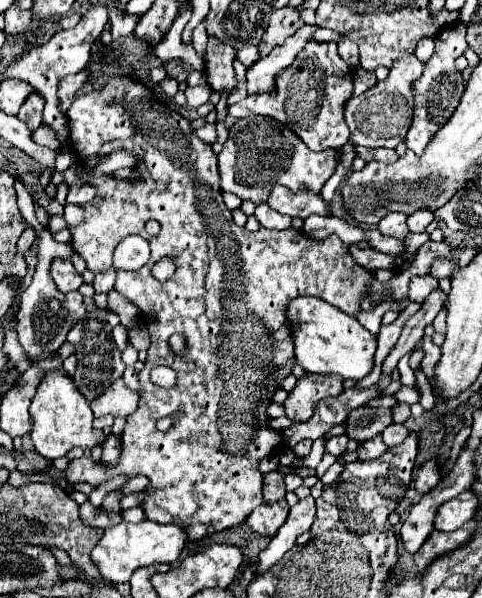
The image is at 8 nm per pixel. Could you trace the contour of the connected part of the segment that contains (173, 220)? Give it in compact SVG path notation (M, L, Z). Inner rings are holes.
M122 78L122 82L108 82L100 92L76 98L66 116L70 128L70 146L80 154L84 166L94 166L102 156L120 148L126 148L140 158L140 178L94 182L98 194L104 196L104 204L100 208L84 204L84 224L70 230L72 248L86 260L88 270L92 272L110 270L114 248L130 234L140 234L150 242L152 248L150 262L140 270L116 270L114 286L116 292L120 292L140 310L152 340L146 368L142 368L138 374L144 394L140 396L138 410L126 418L124 434L120 436L122 450L118 464L110 466L94 462L92 456L82 456L68 464L66 480L72 486L82 482L102 486L114 476L132 478L142 474L150 480L144 488L144 500L140 504L146 518L160 524L176 524L186 532L190 542L198 542L204 536L242 524L248 514L262 504L262 472L258 470L258 462L284 446L282 432L270 428L268 422L272 418L266 410L272 404L276 390L280 390L282 380L290 376L292 366L296 364L292 330L286 322L286 306L290 300L296 296L318 296L348 316L356 316L360 312L360 302L364 298L372 298L376 304L382 304L382 292L392 292L394 300L406 300L410 280L414 276L430 274L430 268L438 258L450 256L450 248L442 250L442 254L432 252L430 244L434 242L428 240L418 248L414 260L408 266L396 270L394 276L382 284L374 272L356 264L348 252L348 246L336 234L328 236L326 240L312 240L302 230L294 228L260 228L258 232L248 232L236 226L232 212L222 202L220 176L212 146L196 138L184 116L170 110L164 102L154 98L148 88L132 82L130 78ZM150 218L158 220L162 226L158 236L148 236L144 230L144 224ZM162 254L176 262L176 274L166 282L158 282L152 276L152 266L162 258ZM174 332L184 334L190 342L190 350L184 356L176 356L168 350L168 338ZM160 364L172 366L178 372L178 382L172 390L158 388L150 380L150 370ZM172 412L178 412L176 424L170 430L160 432L156 422Z

